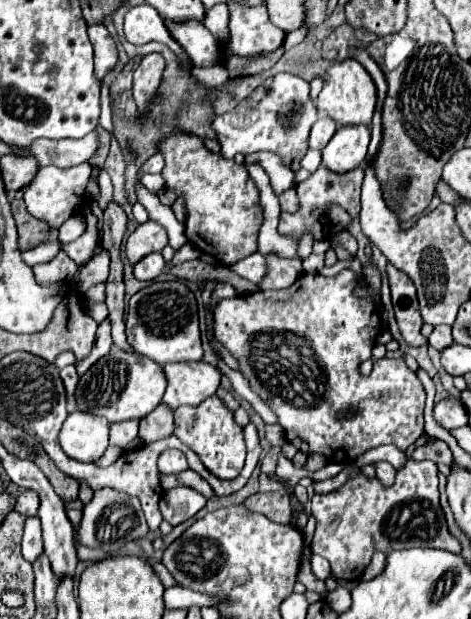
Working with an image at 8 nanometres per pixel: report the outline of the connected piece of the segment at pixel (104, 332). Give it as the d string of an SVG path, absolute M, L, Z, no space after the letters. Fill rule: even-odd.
M105 318L105 320L99 324L99 328L97 328L97 340L95 340L95 344L93 344L91 354L89 354L85 360L75 362L79 376L85 374L85 370L89 370L89 366L93 366L93 362L97 362L99 358L103 358L103 356L111 350L111 344L113 344L113 342L111 342L111 326L109 326L109 320Z

